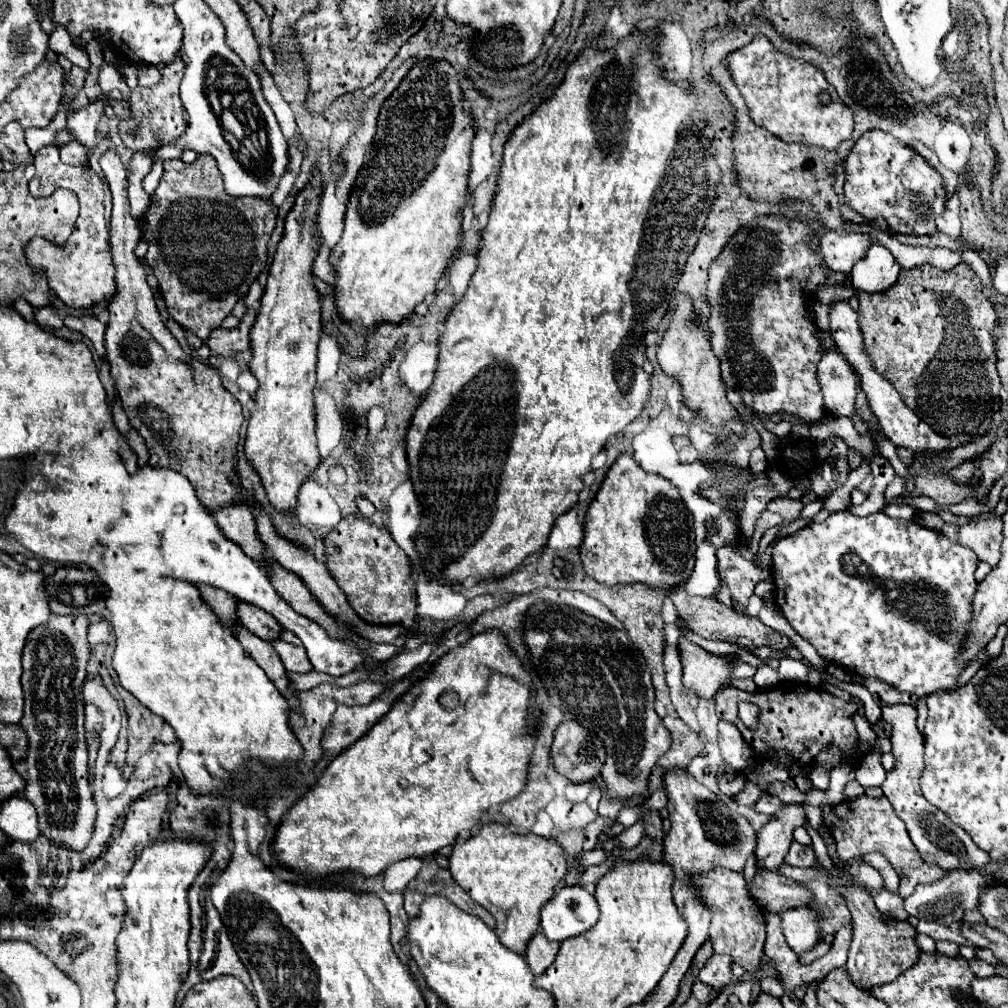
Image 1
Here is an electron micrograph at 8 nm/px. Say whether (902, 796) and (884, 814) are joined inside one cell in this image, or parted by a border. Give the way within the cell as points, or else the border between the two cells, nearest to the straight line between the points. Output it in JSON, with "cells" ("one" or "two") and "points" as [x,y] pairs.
{"cells":"two","points":[[883,795],[892,803],[896,814],[904,822],[910,840],[916,846],[922,860],[926,864],[939,866],[942,870]]}

